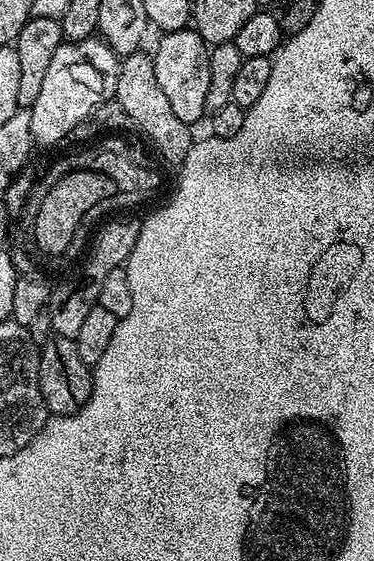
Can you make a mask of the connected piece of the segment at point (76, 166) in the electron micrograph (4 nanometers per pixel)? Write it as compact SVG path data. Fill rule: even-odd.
M105 136L93 143L84 145L79 152L71 152L53 161L45 170L41 172L32 184L29 194L26 196L25 204L18 216L19 223L25 230L32 227L32 221L39 212L39 207L43 202L47 192L51 190L60 178L75 170L99 171L108 176L113 181L114 189L125 194L139 194L141 192L153 191L161 182L160 176L153 170L149 170L141 164L132 154L128 144L121 139L121 136Z

